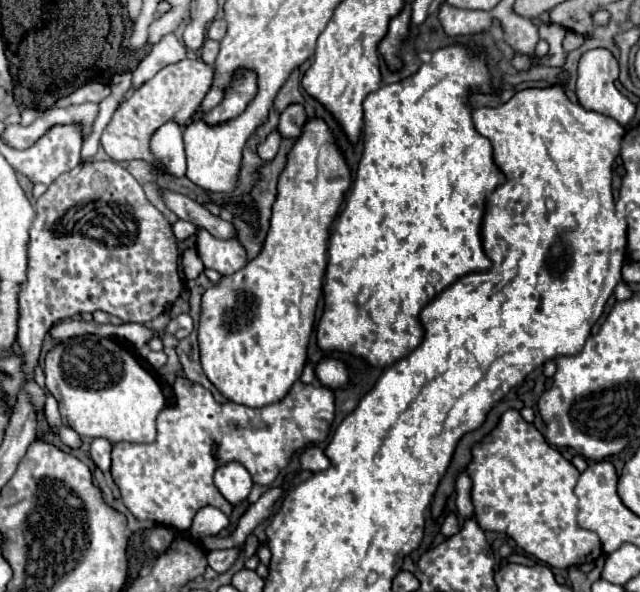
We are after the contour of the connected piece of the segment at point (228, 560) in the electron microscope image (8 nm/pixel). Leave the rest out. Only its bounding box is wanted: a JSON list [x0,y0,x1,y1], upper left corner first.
[207,549,237,573]

